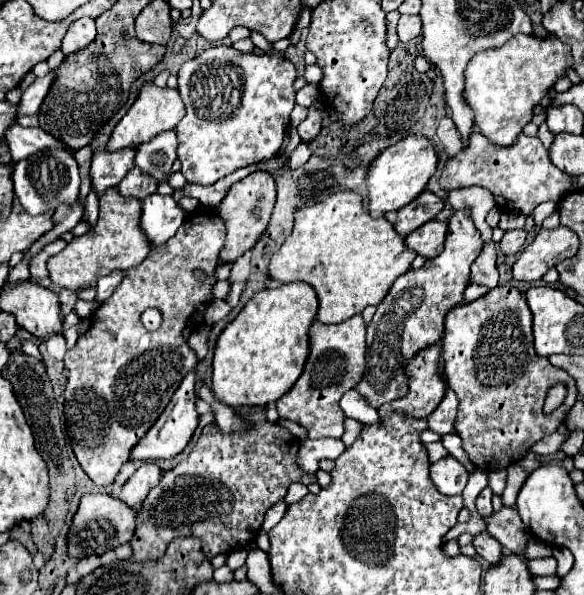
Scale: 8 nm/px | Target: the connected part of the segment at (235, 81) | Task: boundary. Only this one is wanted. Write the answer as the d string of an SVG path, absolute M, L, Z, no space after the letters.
M211 47L195 59L181 65L179 73L179 95L185 103L187 115L175 127L179 147L177 157L183 163L181 173L189 183L211 185L227 173L255 163L259 159L271 159L281 147L289 115L295 105L295 65L275 53L241 53L233 47Z

